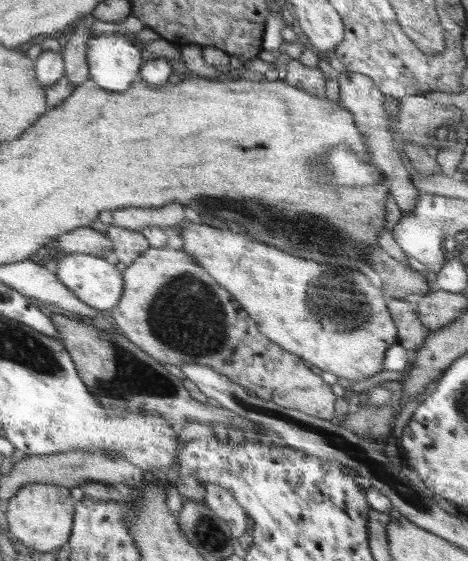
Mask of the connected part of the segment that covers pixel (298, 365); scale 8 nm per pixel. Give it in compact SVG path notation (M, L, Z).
M167 246L162 248L150 247L145 250L131 265L127 265L126 270L123 273L124 294L123 298L116 303L116 307L108 311L108 317L111 319L111 326L120 330L128 340L131 340L134 344L139 345L144 352L147 352L150 356L155 357L157 361L168 364L202 364L204 366L210 366L216 372L220 372L240 384L248 390L252 390L256 396L260 398L274 402L284 408L293 408L308 414L309 416L316 416L324 420L330 420L334 418L334 402L336 402L336 396L330 392L330 386L326 382L322 382L320 376L314 374L314 370L310 370L308 366L304 366L304 359L296 356L295 353L288 352L287 349L280 348L279 344L272 341L269 337L264 335L263 328L258 322L243 308L243 305L239 303L226 288L223 288L215 278L191 255L183 249L173 249Z

